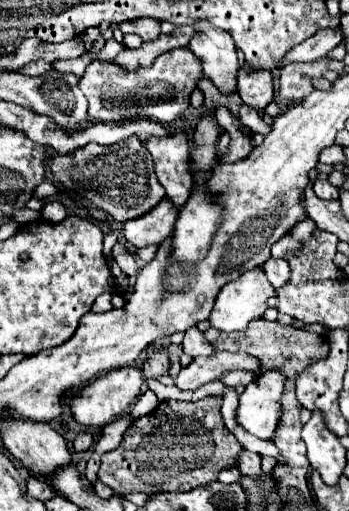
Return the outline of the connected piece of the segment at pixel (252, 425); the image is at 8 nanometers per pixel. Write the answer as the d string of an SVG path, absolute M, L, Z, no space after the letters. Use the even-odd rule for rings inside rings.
M280 371L264 373L258 383L250 383L236 407L236 421L258 439L272 439L280 419L280 395L284 375Z

